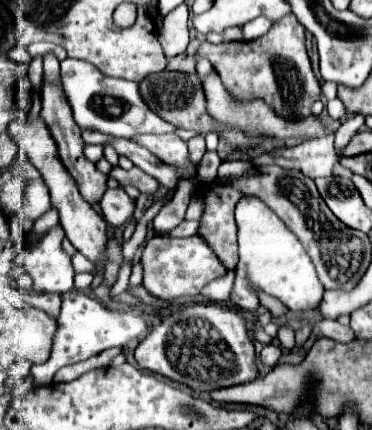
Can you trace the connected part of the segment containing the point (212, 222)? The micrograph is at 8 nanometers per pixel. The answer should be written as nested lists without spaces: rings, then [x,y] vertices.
[[[199,182],[195,186],[195,190],[199,194],[203,194],[203,216],[199,220],[199,230],[197,234],[211,246],[211,250],[215,252],[215,256],[219,258],[219,262],[227,268],[227,270],[235,270],[237,266],[237,228],[235,228],[235,216],[233,216],[233,210],[235,210],[235,204],[239,202],[241,198],[241,192],[229,184],[223,184],[223,182]]]

